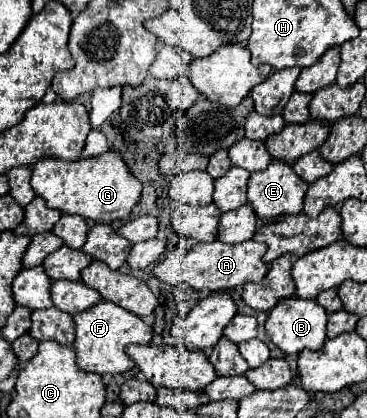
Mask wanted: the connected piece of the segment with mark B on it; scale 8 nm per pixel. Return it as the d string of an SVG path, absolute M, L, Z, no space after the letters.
M288 298L282 300L278 306L274 306L274 310L268 312L268 320L266 320L266 334L268 338L286 354L292 352L300 352L304 348L310 350L318 350L324 340L326 340L326 328L324 328L324 320L328 320L328 314L322 310L322 306L318 306L316 300L302 300L302 298Z

